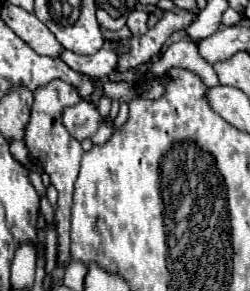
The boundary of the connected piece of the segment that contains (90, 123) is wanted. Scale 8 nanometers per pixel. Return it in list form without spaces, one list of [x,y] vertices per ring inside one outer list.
[[[81,100],[77,106],[63,110],[63,126],[77,140],[91,138],[97,132],[99,122],[101,122],[101,114],[87,100]]]

